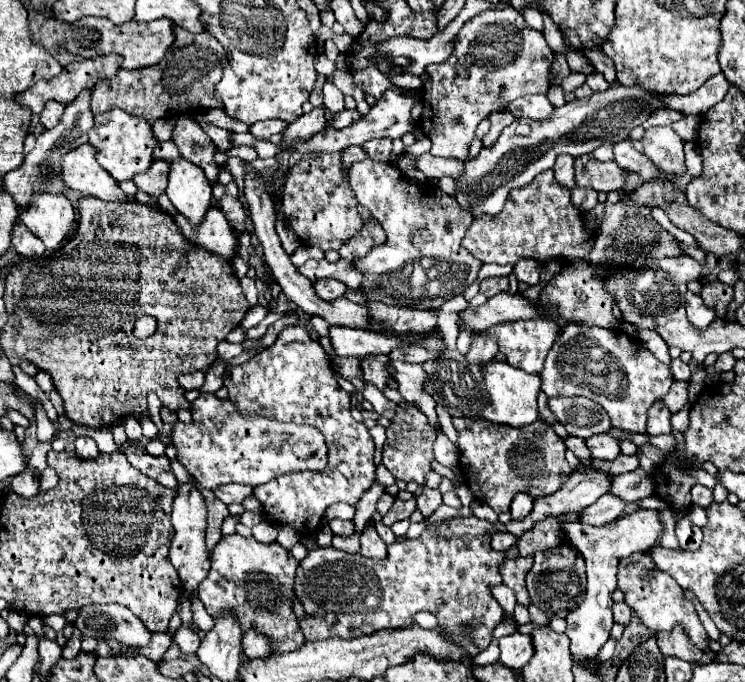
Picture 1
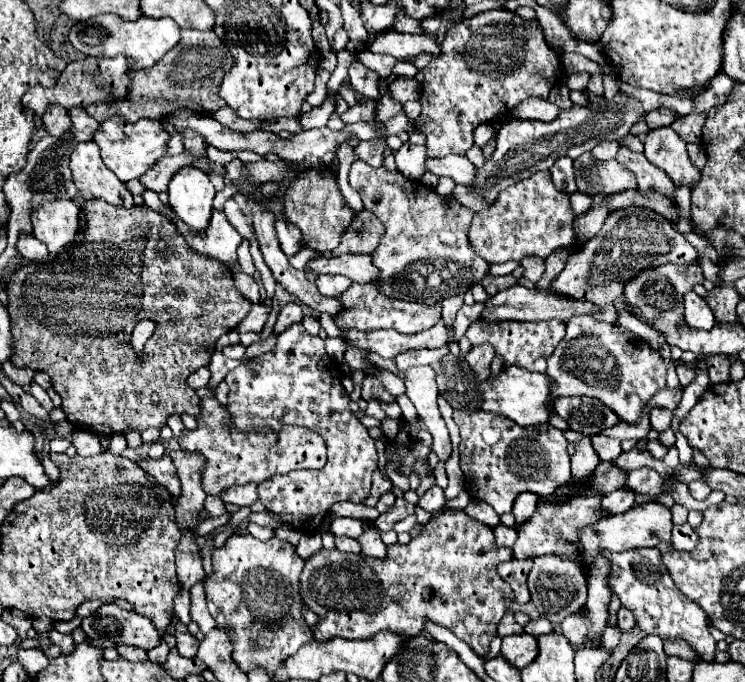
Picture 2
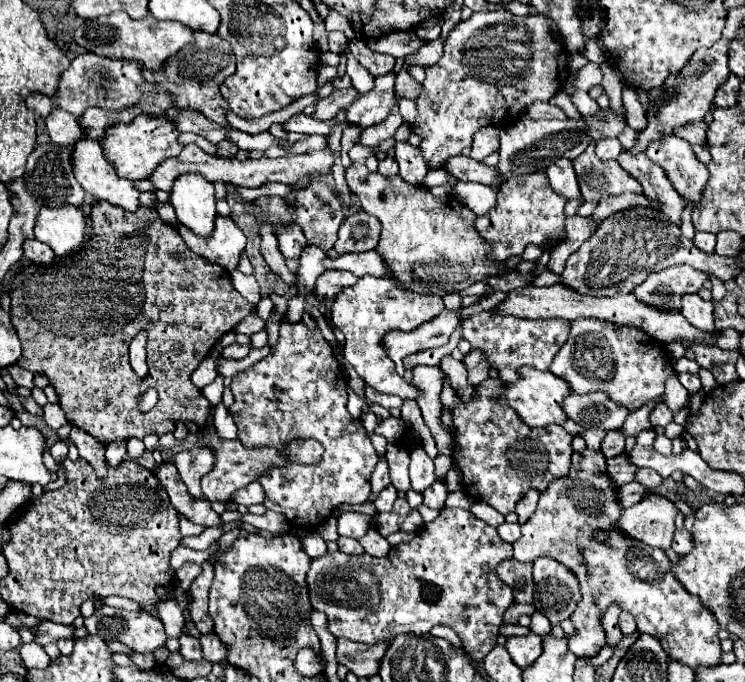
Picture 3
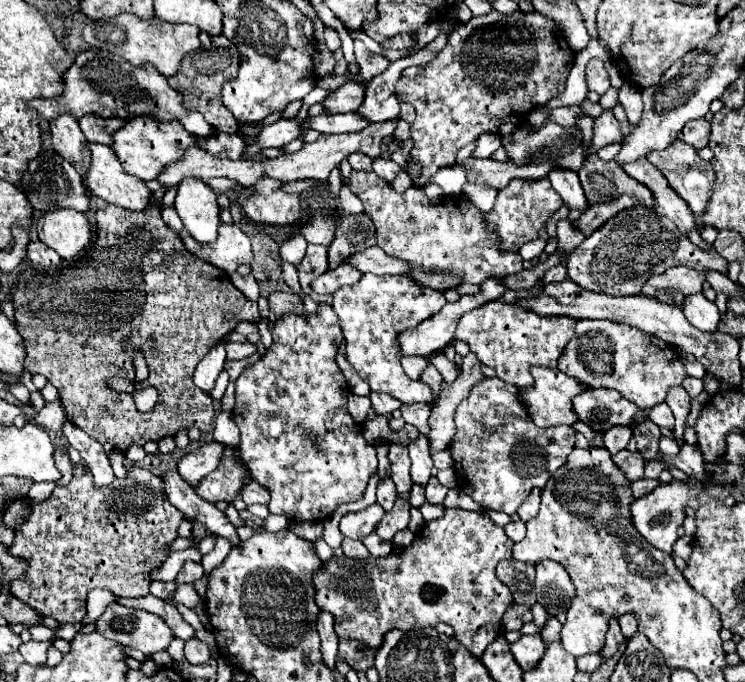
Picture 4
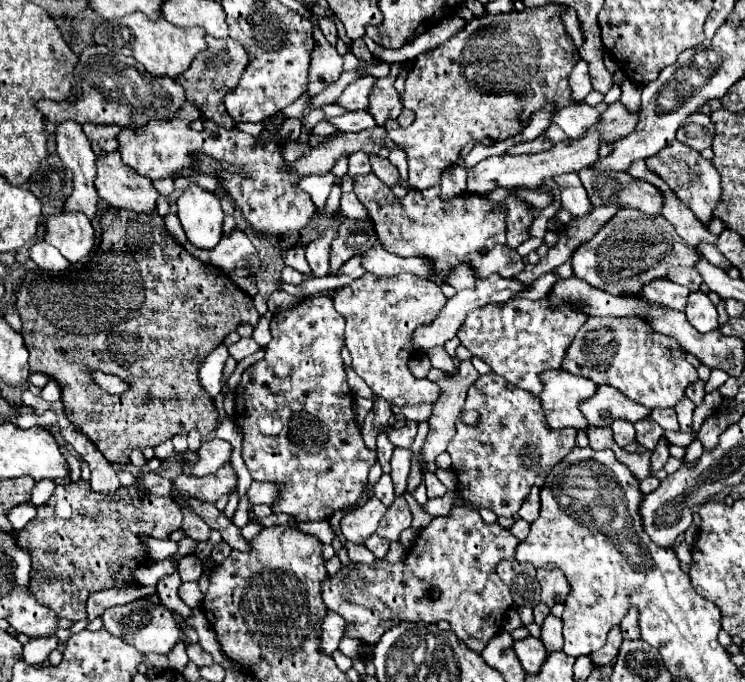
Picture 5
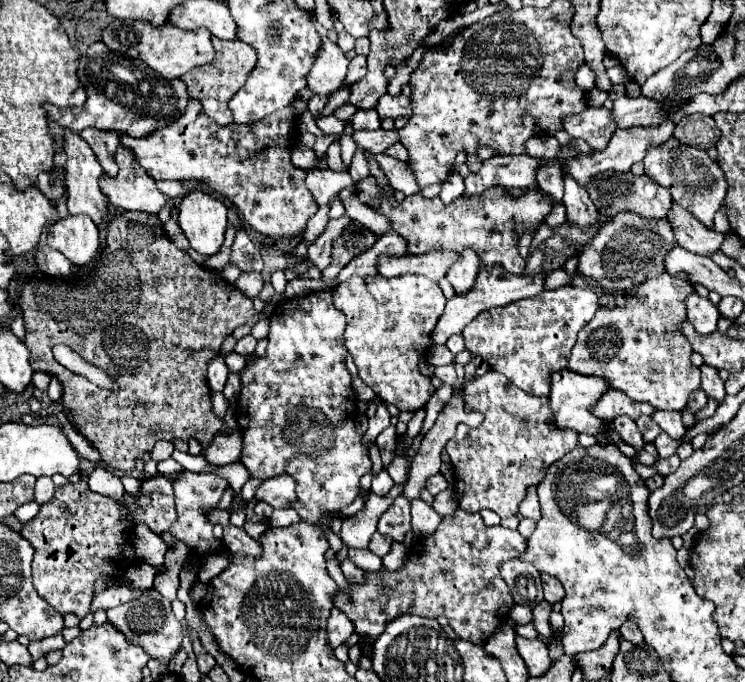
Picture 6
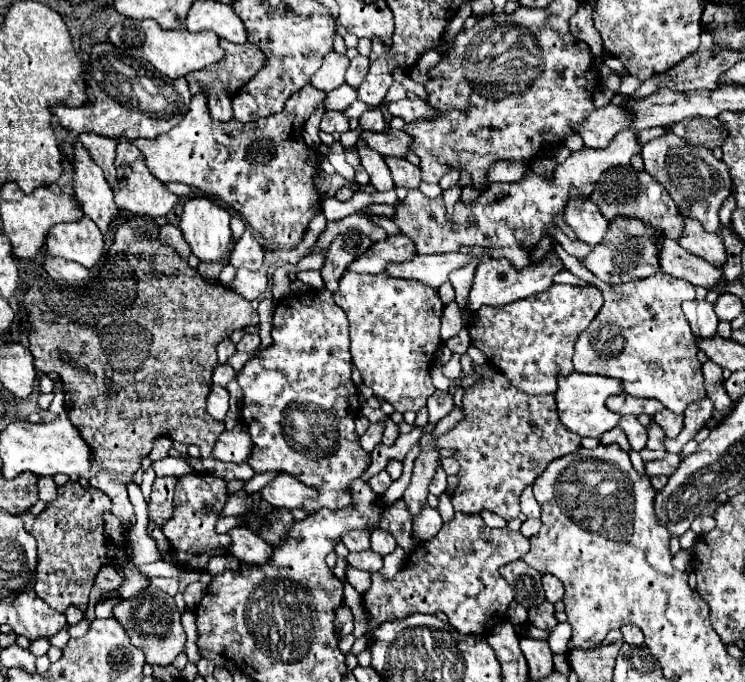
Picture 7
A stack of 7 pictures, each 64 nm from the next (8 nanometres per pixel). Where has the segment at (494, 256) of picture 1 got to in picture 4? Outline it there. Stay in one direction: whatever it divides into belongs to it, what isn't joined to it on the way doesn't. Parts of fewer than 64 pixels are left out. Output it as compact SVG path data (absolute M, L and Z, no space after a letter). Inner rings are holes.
M512 180L512 184L508 184L506 188L500 190L494 208L486 214L486 222L490 230L496 230L502 238L500 248L506 252L518 252L518 248L528 242L538 238L538 230L542 228L542 224L548 220L548 216L552 216L558 208L562 206L560 196L556 194L556 190L552 188L550 180Z

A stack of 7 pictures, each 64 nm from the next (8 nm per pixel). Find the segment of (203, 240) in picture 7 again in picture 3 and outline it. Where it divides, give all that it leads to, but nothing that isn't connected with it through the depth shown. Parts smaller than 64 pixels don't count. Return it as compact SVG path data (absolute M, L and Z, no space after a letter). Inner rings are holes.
M182 174L174 182L170 204L174 206L178 220L196 236L212 236L216 220L216 198L212 182L200 174Z

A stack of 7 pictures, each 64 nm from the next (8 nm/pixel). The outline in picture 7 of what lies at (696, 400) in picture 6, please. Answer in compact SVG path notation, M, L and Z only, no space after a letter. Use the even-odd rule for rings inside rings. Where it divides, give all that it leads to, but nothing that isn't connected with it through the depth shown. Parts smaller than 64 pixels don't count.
M708 398L690 404L690 406L686 408L686 412L684 412L684 428L682 428L682 432L678 434L678 438L674 438L674 440L664 440L666 450L678 454L678 452L682 450L682 446L684 446L686 442L690 442L690 440L698 434L698 430L712 418L712 412L714 412L714 404L712 404L712 400L708 400Z

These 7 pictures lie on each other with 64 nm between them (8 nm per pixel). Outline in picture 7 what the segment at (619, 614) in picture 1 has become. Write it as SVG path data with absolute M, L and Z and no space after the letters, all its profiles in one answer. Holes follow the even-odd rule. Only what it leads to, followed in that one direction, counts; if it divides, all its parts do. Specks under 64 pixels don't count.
M622 626L620 630L624 634L624 642L634 644L634 646L642 646L644 644L644 634L636 626Z

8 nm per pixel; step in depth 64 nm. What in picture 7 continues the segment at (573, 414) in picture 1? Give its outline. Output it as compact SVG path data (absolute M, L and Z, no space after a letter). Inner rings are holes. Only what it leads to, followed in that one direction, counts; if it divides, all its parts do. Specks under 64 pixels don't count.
M628 394L610 396L606 400L606 406L608 406L608 410L612 410L616 414L622 414L622 416L626 416L626 414L638 416L642 412L654 416L656 412L662 412L664 410L664 406L658 404L658 400L640 400L636 396L628 396Z

